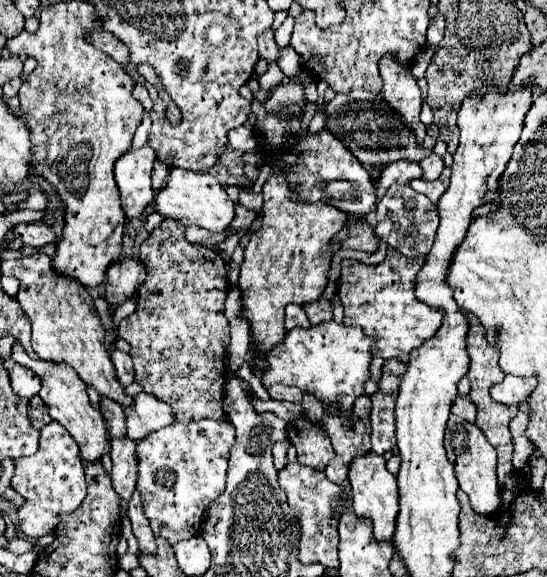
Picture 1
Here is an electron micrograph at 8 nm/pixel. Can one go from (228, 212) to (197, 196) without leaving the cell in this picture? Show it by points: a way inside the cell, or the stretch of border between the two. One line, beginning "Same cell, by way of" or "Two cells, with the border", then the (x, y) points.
Same cell, by way of (212, 209)

